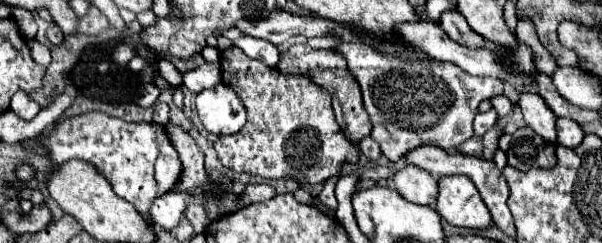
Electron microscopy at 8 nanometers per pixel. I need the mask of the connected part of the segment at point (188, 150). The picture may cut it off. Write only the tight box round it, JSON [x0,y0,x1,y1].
[168,124,216,192]

